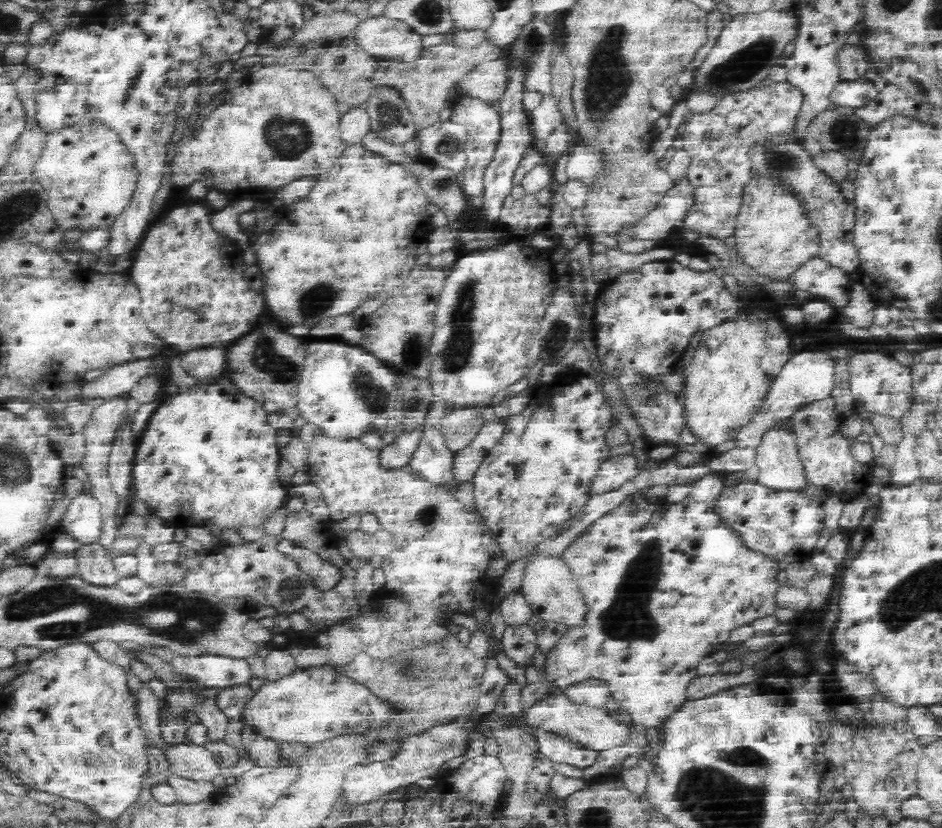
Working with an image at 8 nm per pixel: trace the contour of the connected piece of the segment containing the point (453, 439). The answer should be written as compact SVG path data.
M494 399L474 407L451 408L450 414L445 414L439 424L448 450L463 451L479 434L485 421L484 411L492 406L505 406L508 402Z

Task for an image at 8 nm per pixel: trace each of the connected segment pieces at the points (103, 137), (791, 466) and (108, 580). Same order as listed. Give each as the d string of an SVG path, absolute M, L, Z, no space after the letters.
M82 124L48 133L41 160L34 166L34 175L48 192L54 220L62 229L96 228L107 231L114 218L126 208L136 188L132 158L119 138L105 126Z
M784 422L775 423L768 430L759 445L755 448L754 480L771 491L809 491L807 481L803 473L803 466L798 458L797 444L793 432Z
M99 542L81 546L74 552L82 580L94 586L115 586L119 580L113 559Z

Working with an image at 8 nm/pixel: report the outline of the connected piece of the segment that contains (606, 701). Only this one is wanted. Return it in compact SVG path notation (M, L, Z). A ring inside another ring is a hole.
M588 679L568 686L563 690L565 695L577 705L588 705L591 707L608 708L612 706L612 699L606 682L598 679Z

